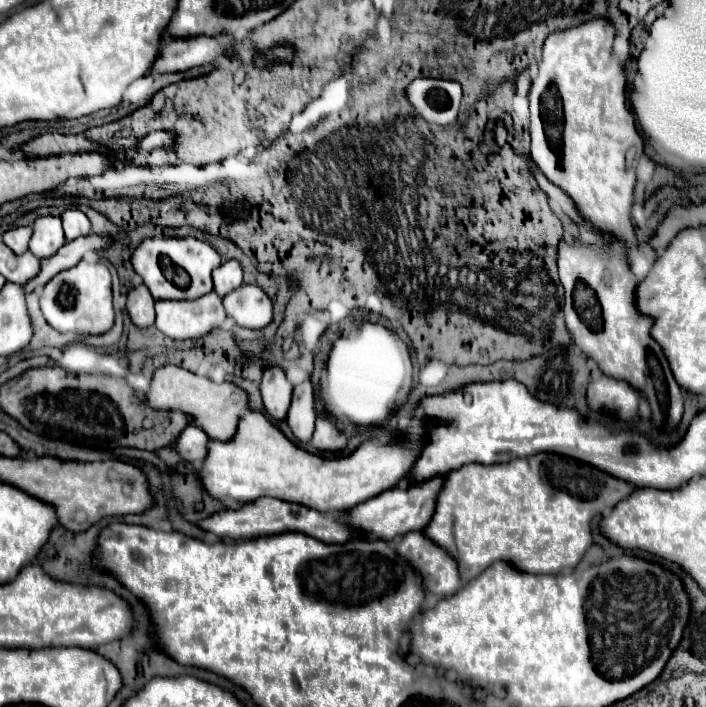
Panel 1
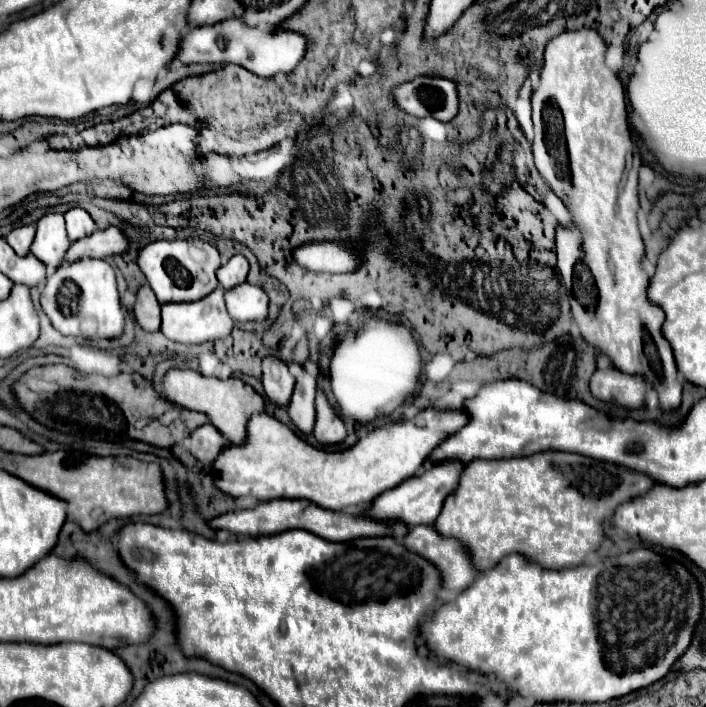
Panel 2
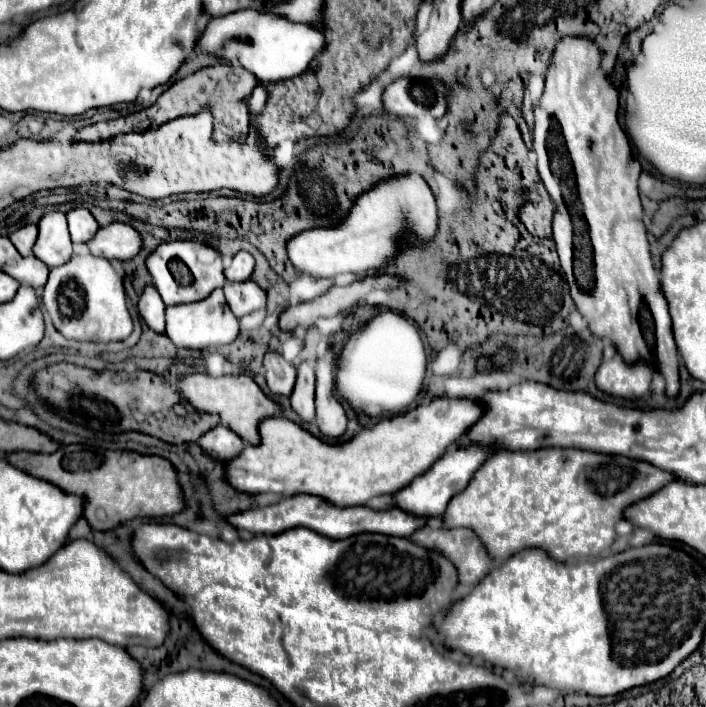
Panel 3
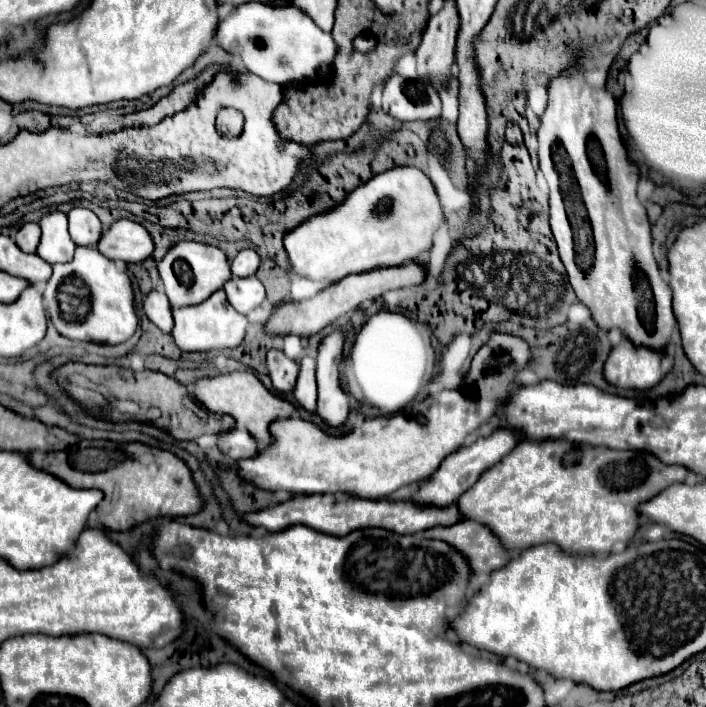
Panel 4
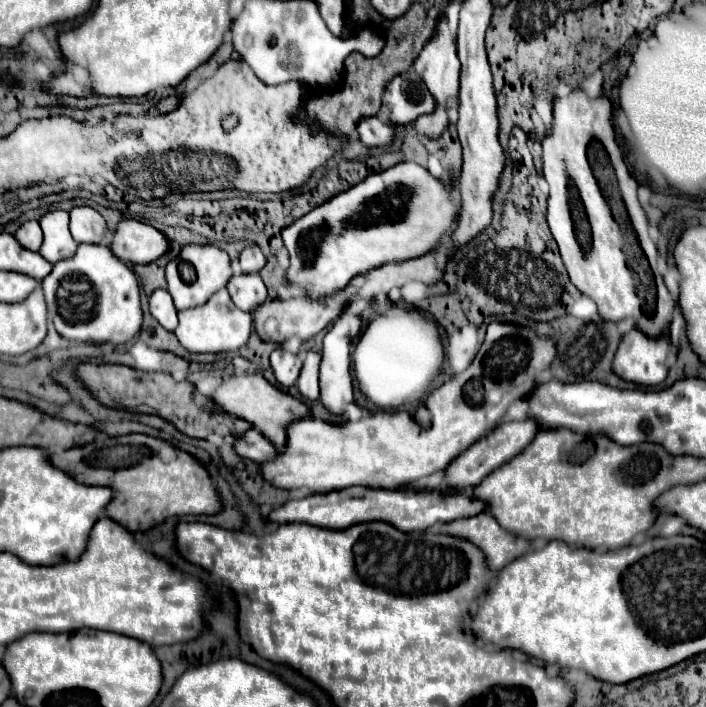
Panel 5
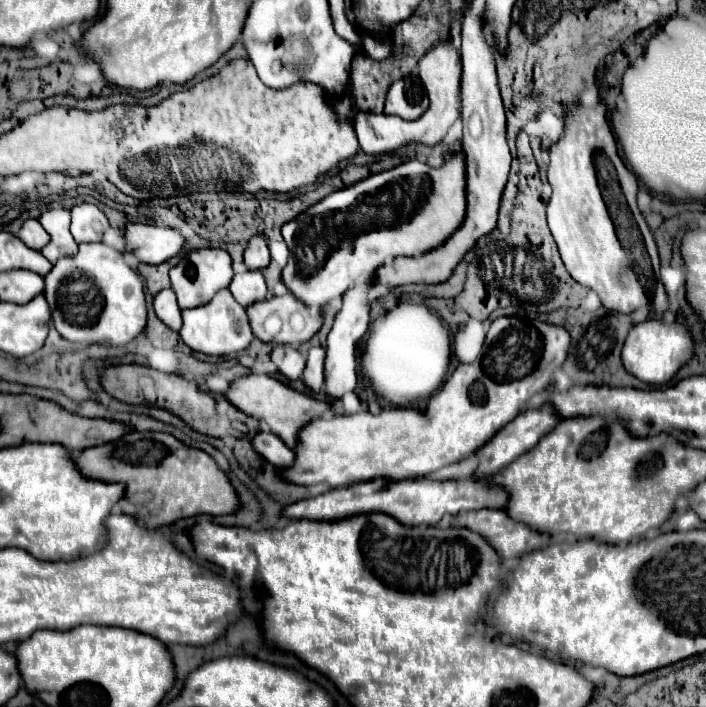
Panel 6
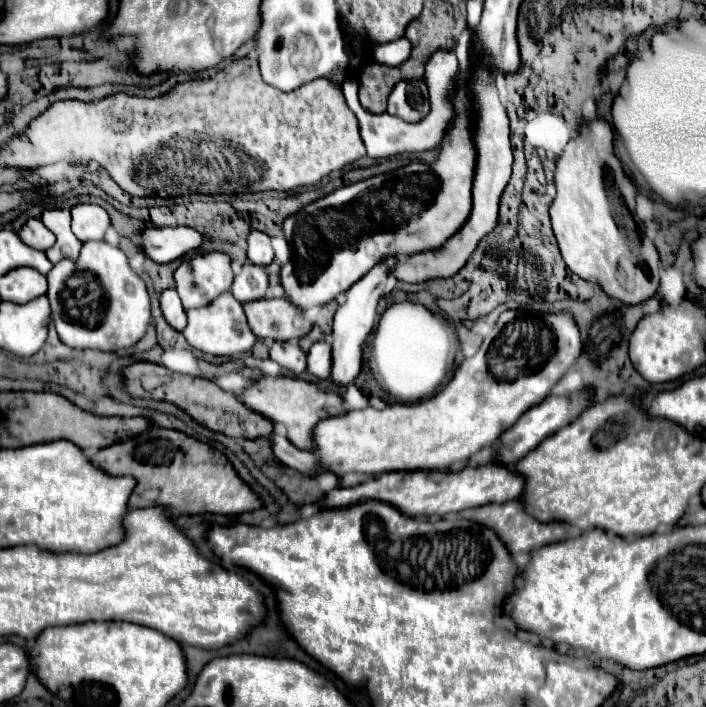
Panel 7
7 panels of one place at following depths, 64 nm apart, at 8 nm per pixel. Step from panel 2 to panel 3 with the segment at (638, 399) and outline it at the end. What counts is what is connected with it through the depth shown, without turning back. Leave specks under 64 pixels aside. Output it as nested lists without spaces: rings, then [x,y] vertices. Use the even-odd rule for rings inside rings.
[[[614,352],[614,356],[598,368],[596,384],[612,396],[640,398],[650,390],[652,374],[652,364],[644,364],[644,360],[628,364],[620,352]]]

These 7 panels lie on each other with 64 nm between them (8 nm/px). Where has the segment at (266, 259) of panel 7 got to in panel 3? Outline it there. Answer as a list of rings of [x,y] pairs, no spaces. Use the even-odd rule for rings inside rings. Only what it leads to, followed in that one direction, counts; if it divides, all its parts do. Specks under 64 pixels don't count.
[[[238,252],[234,258],[232,258],[232,266],[228,266],[226,270],[224,270],[224,274],[226,274],[226,278],[228,280],[238,280],[238,282],[242,282],[242,280],[248,280],[250,276],[252,276],[252,272],[254,272],[254,256],[250,254],[250,252]]]

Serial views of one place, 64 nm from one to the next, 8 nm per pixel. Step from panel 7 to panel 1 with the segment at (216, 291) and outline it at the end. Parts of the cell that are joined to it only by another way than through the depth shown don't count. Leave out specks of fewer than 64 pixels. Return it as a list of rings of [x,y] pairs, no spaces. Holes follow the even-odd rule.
[[[148,238],[134,250],[132,266],[150,288],[154,300],[196,300],[212,290],[212,270],[218,266],[218,252],[196,238]]]

